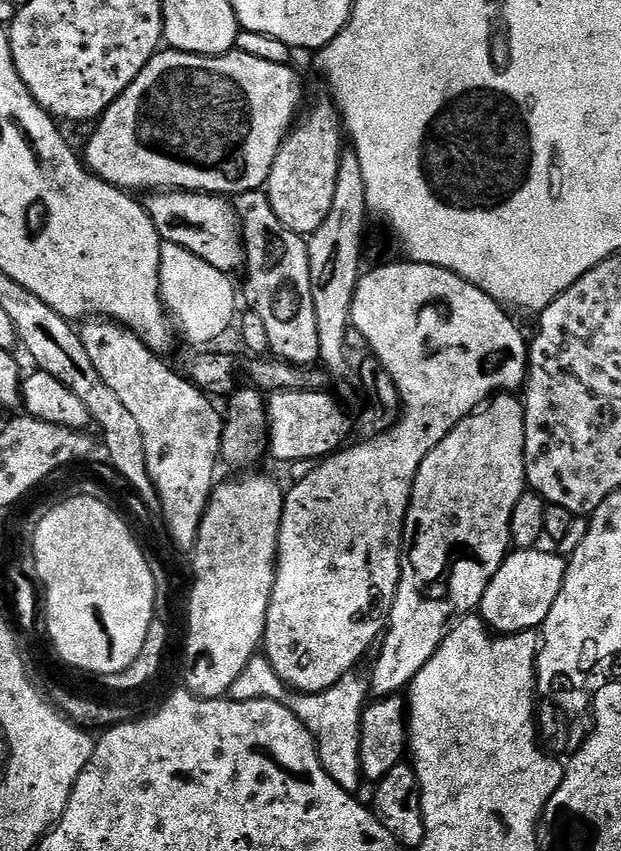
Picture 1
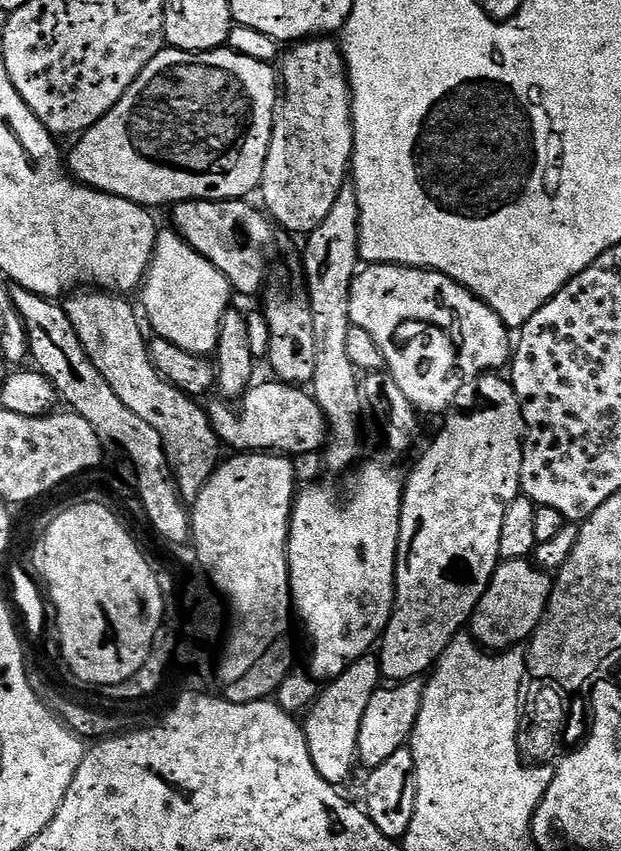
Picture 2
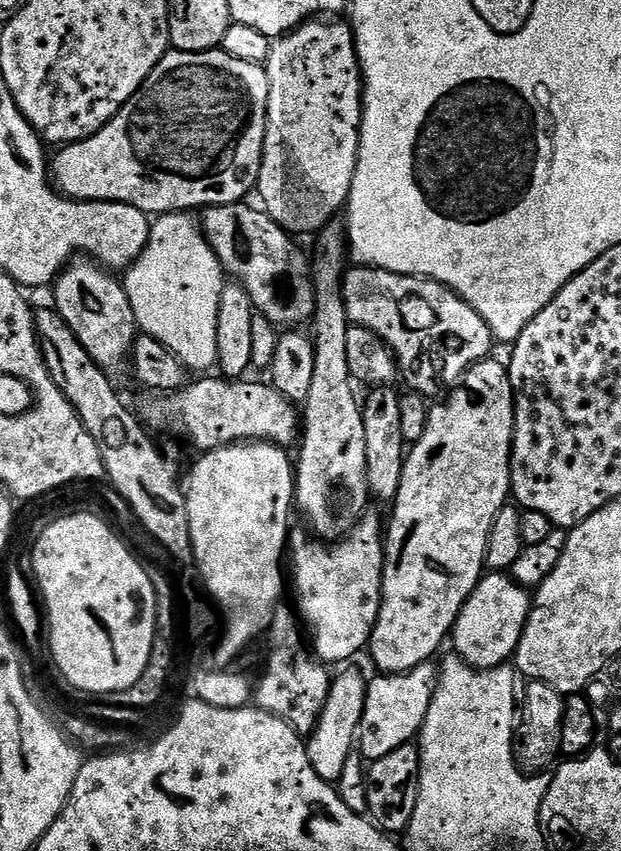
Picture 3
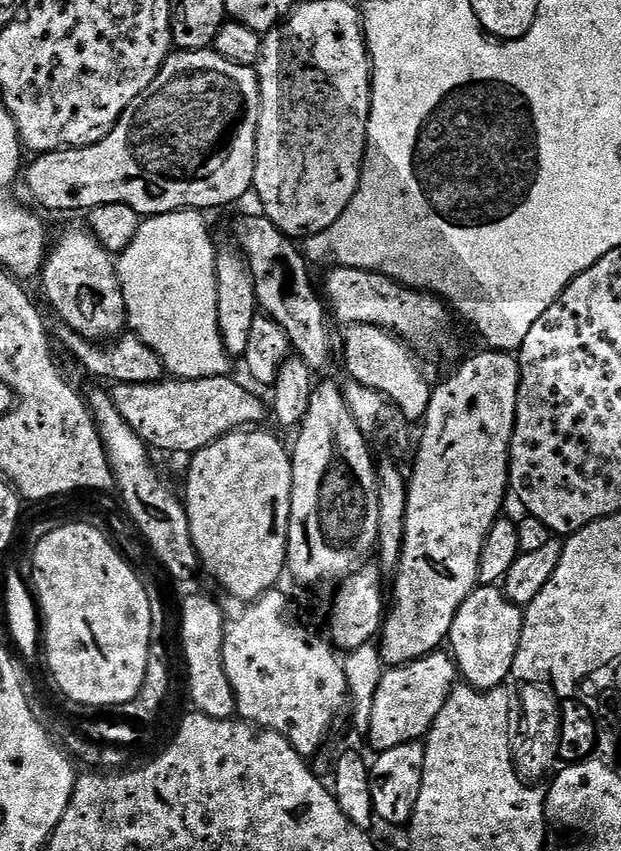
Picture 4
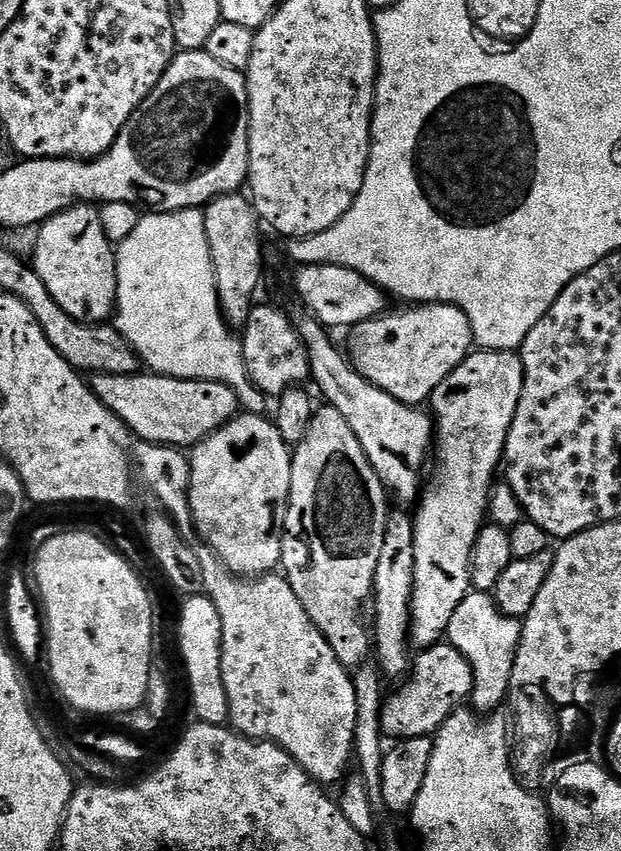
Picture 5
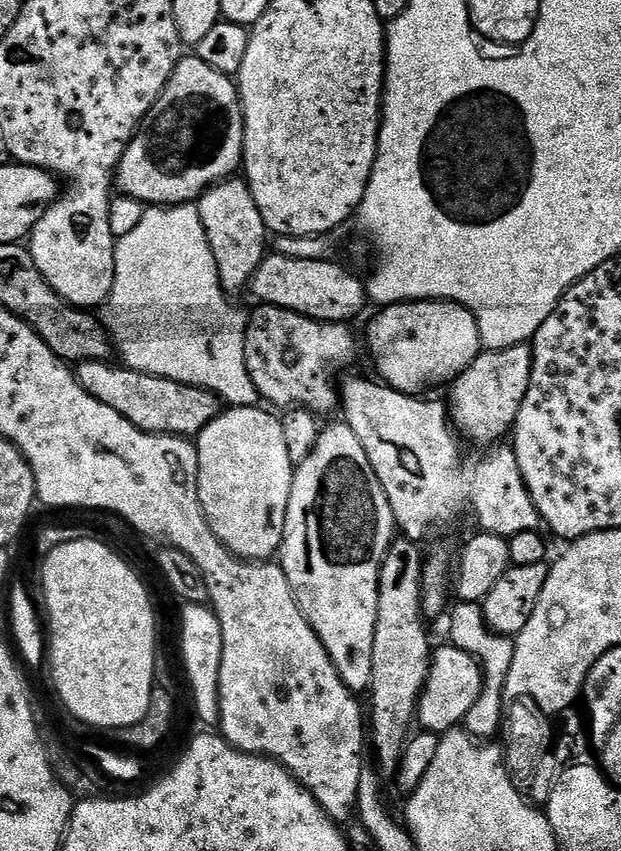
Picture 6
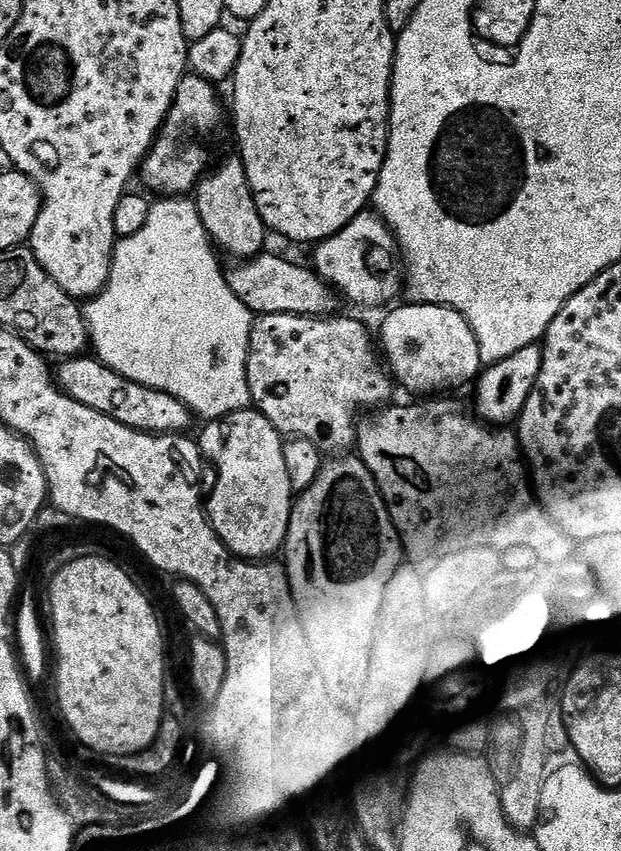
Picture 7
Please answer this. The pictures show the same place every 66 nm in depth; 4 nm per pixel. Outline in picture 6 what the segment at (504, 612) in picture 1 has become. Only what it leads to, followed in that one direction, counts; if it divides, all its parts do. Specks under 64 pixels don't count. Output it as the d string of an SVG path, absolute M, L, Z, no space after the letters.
M457 603L457 608L451 609L452 621L448 624L448 632L452 635L451 647L460 648L466 654L470 654L480 663L480 670L484 673L484 685L480 691L478 702L470 706L470 714L466 714L463 727L469 736L488 742L493 739L496 731L502 728L502 721L506 716L506 697L504 683L510 674L510 666L514 662L514 650L516 649L513 637L502 636L484 620L484 610L479 603Z

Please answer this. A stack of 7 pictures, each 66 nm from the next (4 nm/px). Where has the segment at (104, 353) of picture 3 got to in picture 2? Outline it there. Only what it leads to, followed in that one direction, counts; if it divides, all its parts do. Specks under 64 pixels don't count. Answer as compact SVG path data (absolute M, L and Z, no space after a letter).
M76 290L63 301L62 307L70 318L70 326L74 326L74 330L78 334L78 342L82 342L90 362L94 362L94 366L98 366L98 374L102 374L102 378L106 378L106 382L110 382L114 394L118 394L118 398L122 398L122 402L126 406L130 406L130 410L134 410L134 414L138 414L138 418L142 418L142 422L146 422L150 426L154 426L154 430L158 430L164 454L168 458L169 469L181 497L188 502L195 501L196 495L202 491L204 484L210 479L218 464L216 433L212 430L212 422L208 418L207 411L203 407L200 409L196 405L199 403L193 397L178 390L160 377L158 370L152 364L152 359L148 356L149 341L144 340L144 332L140 329L141 317L138 312L138 317L136 317L135 310L124 300L127 299L121 295L103 290Z

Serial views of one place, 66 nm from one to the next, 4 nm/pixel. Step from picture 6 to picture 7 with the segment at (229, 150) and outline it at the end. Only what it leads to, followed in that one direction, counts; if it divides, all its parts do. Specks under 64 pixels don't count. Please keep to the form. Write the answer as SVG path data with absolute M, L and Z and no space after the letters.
M186 74L180 79L172 98L164 124L156 134L152 148L142 159L144 180L165 197L188 194L195 189L200 177L209 171L212 160L212 147L216 144L220 123L226 120L226 108L220 105L220 96L212 81L204 80L197 74Z

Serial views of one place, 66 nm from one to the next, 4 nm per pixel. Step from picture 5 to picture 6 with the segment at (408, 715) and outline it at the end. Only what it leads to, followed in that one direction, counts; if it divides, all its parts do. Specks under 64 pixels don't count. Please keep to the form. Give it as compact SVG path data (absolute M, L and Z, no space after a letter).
M445 646L431 653L428 665L428 681L424 683L424 690L420 694L418 705L418 724L424 730L431 730L437 734L443 734L453 726L463 725L466 714L470 714L470 706L478 702L480 691L484 685L484 673L480 670L480 663L470 654L466 654L460 648Z

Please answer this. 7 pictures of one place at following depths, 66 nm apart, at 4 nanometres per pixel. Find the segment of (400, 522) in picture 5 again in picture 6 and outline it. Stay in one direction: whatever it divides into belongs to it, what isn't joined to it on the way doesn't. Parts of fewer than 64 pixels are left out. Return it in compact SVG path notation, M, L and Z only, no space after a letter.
M407 538L393 539L380 571L380 589L378 590L378 622L374 626L374 662L372 663L372 716L370 712L370 744L376 747L376 760L379 771L385 777L397 775L397 768L403 757L405 744L410 739L408 727L414 724L418 712L420 694L424 683L428 681L430 647L428 632L424 629L426 617L422 611L422 581L424 578L425 557L420 557L421 545Z

